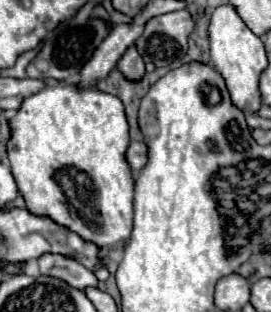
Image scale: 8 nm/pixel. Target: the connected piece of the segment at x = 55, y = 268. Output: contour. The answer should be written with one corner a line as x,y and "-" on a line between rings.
45,253
37,261
39,261
39,271
43,275
57,277
75,289
85,289
85,287
97,285
97,277
93,275
93,271
89,271
85,265
77,263
77,259
69,259
65,255
57,255
57,253

